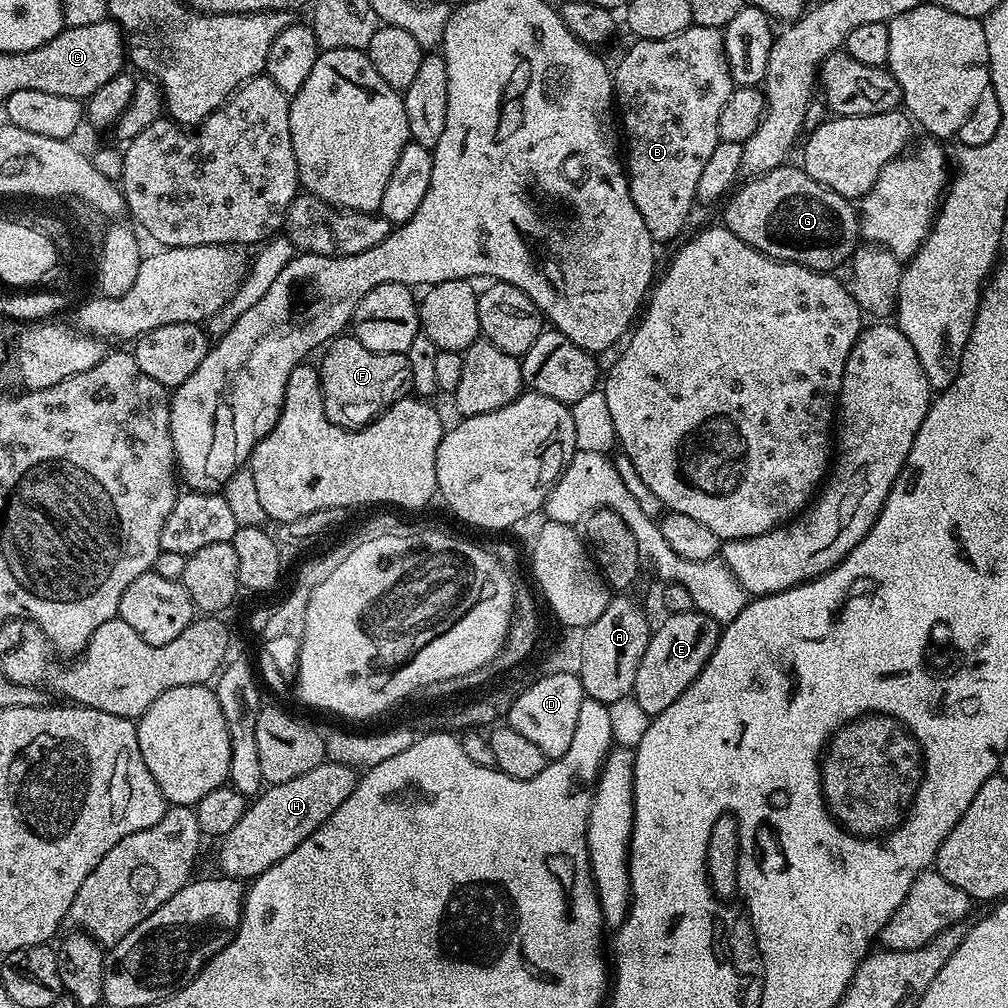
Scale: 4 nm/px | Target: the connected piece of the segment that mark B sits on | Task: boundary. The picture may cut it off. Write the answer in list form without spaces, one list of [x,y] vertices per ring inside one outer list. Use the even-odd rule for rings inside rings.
[[[693,24],[682,30],[682,34],[674,34],[674,38],[636,40],[621,58],[620,65],[614,68],[614,104],[626,141],[630,198],[634,198],[634,206],[638,206],[638,214],[642,214],[642,222],[646,222],[646,230],[650,230],[657,245],[663,246],[683,230],[692,204],[697,203],[698,178],[702,175],[702,166],[706,166],[710,154],[714,154],[714,146],[720,144],[718,118],[733,91],[723,31],[710,26]]]

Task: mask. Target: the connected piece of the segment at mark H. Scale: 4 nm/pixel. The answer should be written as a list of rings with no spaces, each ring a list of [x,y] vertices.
[[[325,762],[314,766],[314,770],[306,770],[306,774],[298,774],[298,778],[290,778],[290,782],[282,782],[265,787],[260,795],[249,803],[248,809],[238,818],[234,830],[230,830],[219,841],[220,868],[225,877],[251,882],[262,875],[270,866],[280,864],[294,846],[306,842],[314,830],[356,788],[357,769],[345,764]]]

